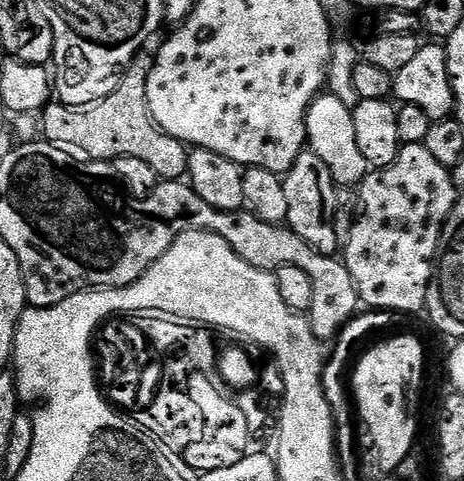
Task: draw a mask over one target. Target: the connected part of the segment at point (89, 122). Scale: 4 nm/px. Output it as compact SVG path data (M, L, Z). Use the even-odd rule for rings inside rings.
M135 62L127 68L120 84L96 104L69 108L60 102L48 103L41 113L41 136L48 144L83 153L93 160L113 162L122 156L142 158L159 175L160 181L179 182L187 175L188 145L159 129L147 101L148 65Z

